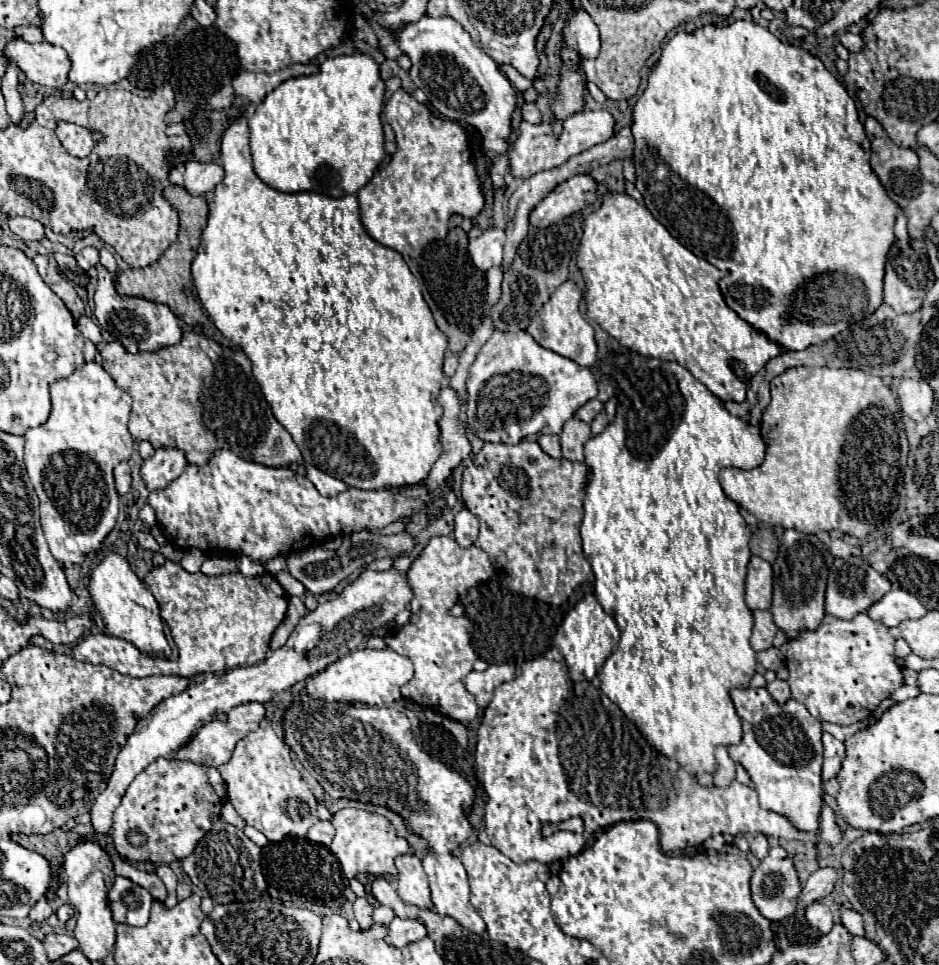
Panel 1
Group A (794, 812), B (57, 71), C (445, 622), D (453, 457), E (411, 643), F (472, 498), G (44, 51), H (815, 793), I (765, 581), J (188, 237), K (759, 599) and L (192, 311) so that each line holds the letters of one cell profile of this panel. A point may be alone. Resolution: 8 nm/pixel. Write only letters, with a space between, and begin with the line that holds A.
A H
B G
C E
D
F
I K
J L

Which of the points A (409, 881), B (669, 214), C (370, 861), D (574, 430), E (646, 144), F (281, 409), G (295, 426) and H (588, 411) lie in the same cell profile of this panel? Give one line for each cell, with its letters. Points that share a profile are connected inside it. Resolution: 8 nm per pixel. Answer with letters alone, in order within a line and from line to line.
A
B E
C
D
F G
H

